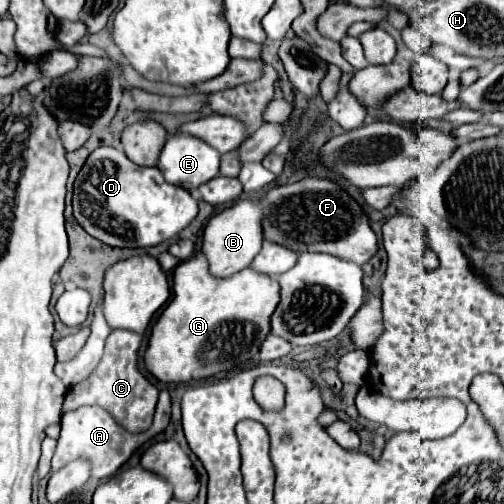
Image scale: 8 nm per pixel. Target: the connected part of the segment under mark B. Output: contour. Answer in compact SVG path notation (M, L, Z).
M240 199L232 207L214 215L202 235L202 251L208 257L210 273L216 277L230 277L252 263L252 259L262 249L262 203L254 199Z

